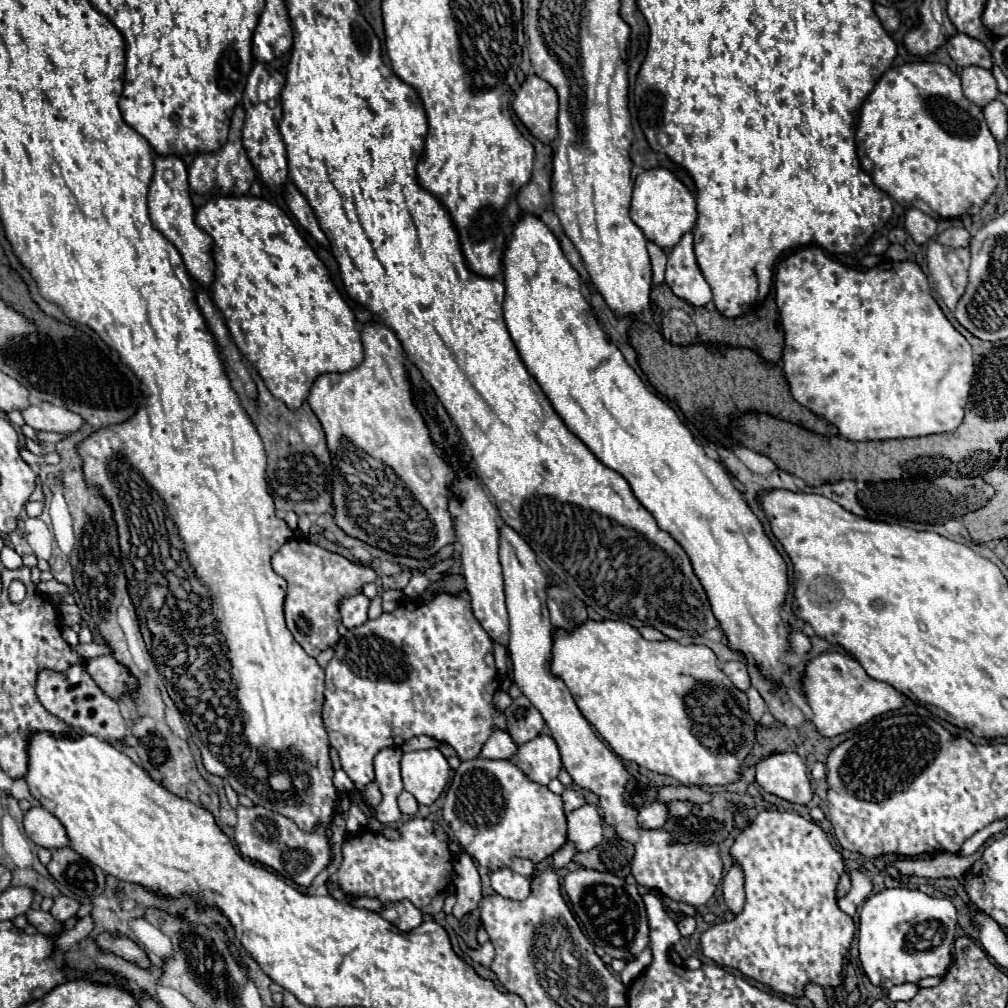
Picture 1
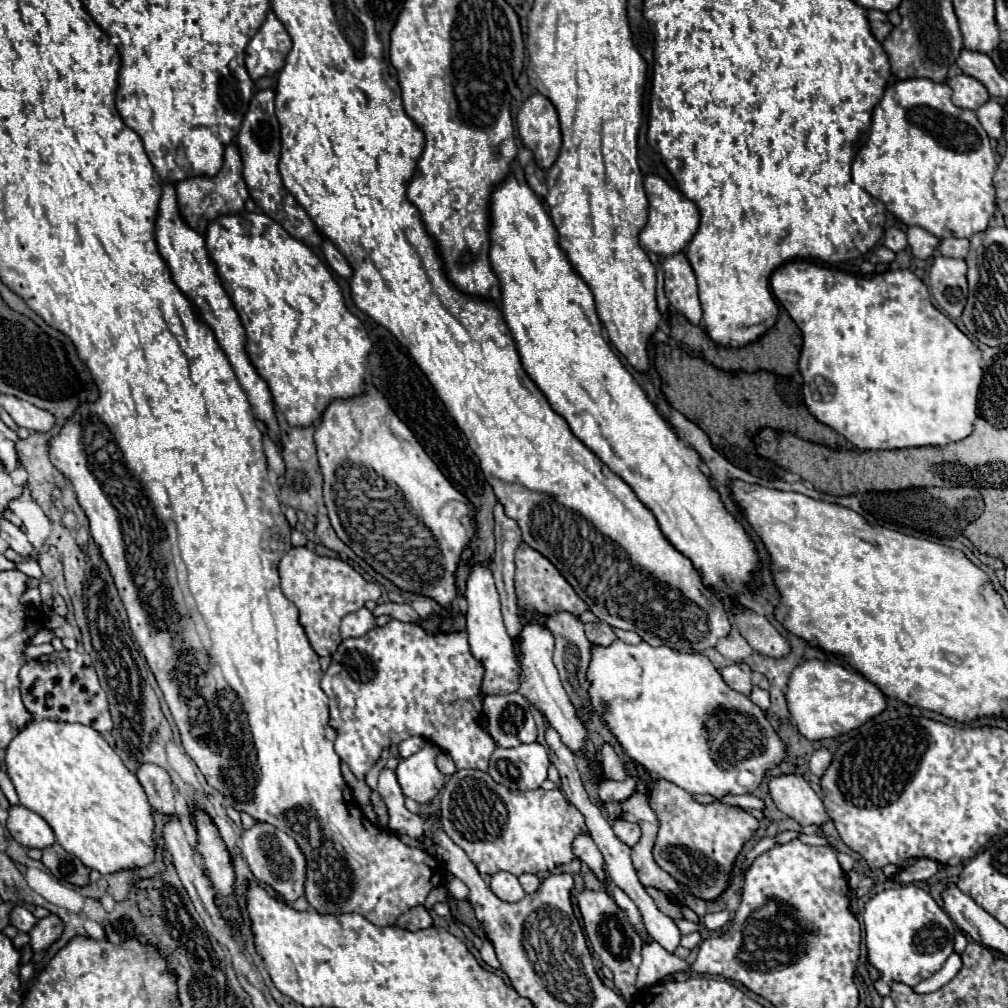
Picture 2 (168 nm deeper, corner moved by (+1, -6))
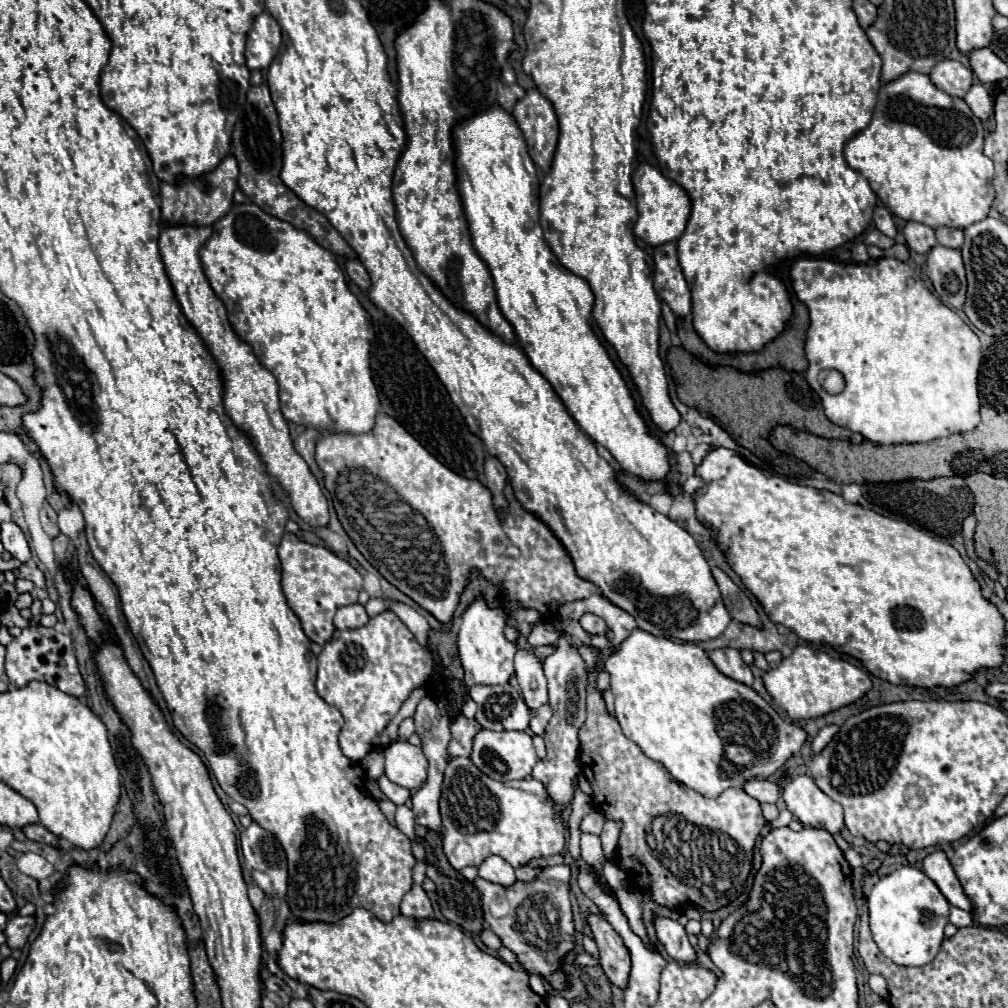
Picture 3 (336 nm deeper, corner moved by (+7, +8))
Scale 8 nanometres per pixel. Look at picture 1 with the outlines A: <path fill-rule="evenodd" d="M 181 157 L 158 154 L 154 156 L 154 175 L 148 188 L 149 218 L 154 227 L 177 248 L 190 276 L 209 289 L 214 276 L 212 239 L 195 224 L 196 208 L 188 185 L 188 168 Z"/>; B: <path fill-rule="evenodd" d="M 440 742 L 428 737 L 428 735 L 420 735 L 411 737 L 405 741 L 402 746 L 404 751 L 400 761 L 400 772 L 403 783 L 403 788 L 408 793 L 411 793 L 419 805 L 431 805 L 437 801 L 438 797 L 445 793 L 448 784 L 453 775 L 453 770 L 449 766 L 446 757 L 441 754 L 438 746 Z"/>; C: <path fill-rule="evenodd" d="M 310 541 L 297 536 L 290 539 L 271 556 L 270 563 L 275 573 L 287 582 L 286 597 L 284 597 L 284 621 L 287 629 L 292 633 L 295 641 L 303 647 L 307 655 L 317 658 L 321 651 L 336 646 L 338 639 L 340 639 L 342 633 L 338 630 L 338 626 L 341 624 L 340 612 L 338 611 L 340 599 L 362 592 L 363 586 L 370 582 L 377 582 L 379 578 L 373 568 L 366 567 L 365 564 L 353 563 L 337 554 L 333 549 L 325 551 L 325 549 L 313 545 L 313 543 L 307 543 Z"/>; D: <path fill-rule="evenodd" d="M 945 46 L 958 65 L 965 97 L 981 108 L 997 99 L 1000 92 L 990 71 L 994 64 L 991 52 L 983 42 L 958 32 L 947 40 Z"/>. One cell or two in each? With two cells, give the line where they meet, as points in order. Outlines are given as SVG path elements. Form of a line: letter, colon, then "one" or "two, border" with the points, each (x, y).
A: one
B: two, border (437, 748), (422, 748), (404, 752)
C: one
D: two, border (959, 69), (970, 65), (990, 69)

